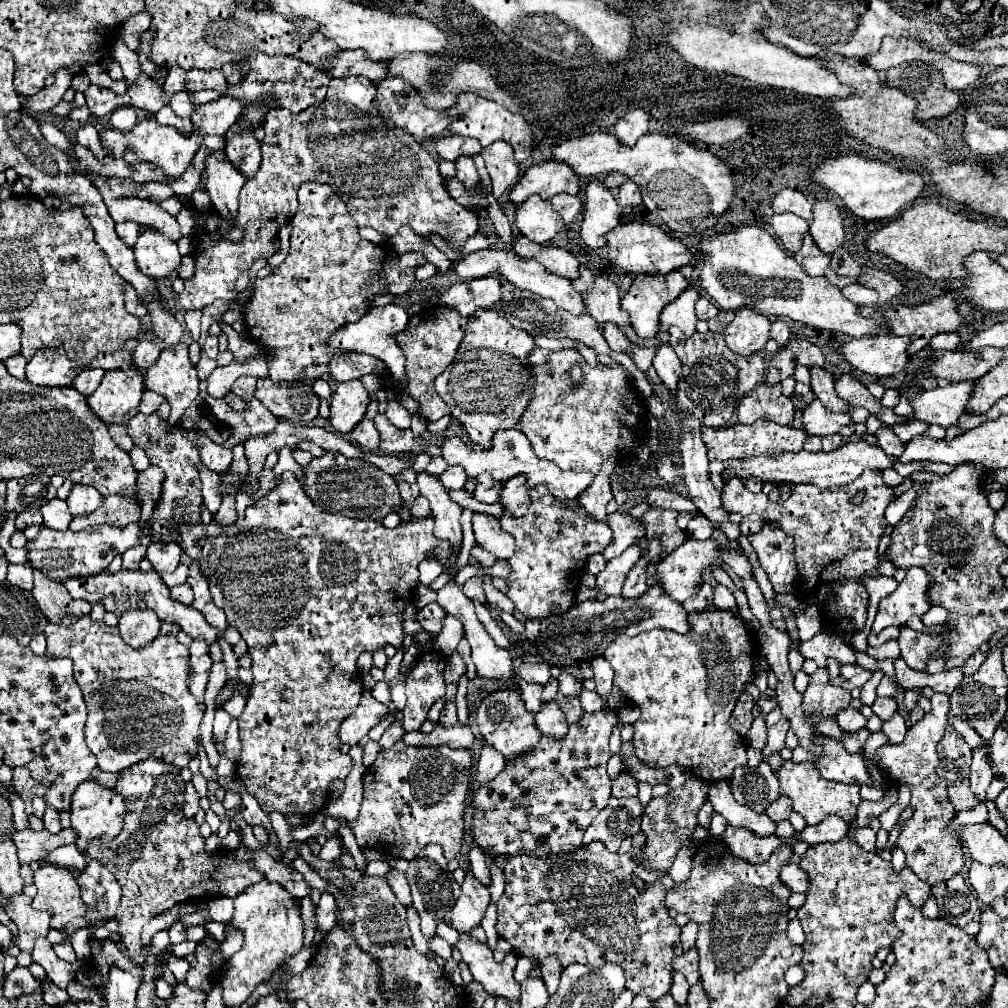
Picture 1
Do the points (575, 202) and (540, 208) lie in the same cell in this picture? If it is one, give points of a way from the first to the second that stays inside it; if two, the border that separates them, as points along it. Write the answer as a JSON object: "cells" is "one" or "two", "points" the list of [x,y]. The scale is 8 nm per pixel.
{"cells":"two","points":[[550,200],[552,202],[552,205],[554,206],[554,209],[560,212],[560,215],[562,216],[562,219],[565,221],[566,225]]}

